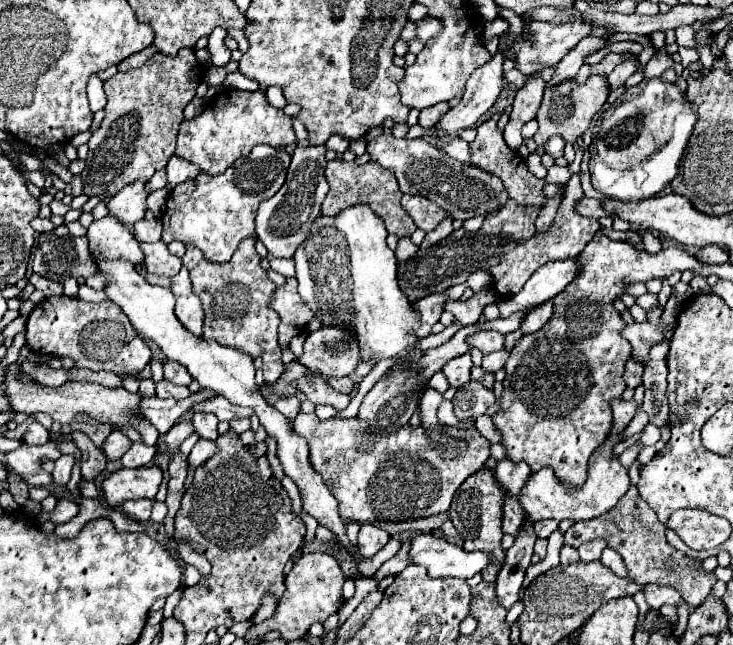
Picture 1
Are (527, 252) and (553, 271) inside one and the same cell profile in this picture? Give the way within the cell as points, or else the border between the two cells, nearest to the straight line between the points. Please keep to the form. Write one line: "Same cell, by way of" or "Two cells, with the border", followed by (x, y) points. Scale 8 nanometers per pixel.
Two cells, with the border (499, 298), (507, 298), (519, 294), (524, 284), (534, 275), (534, 272), (549, 261), (567, 260), (579, 256)

